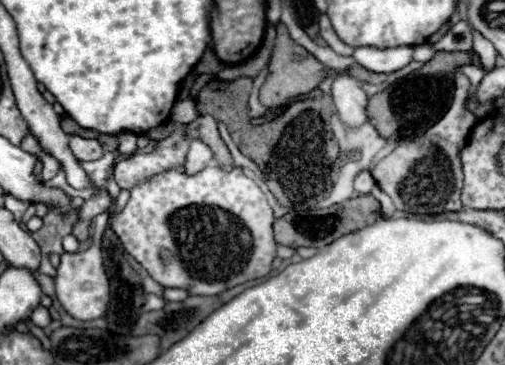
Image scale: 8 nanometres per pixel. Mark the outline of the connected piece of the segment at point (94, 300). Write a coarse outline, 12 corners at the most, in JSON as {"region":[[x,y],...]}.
{"region":[[101,229],[87,251],[63,253],[61,307],[77,321],[105,315],[109,281]]}

